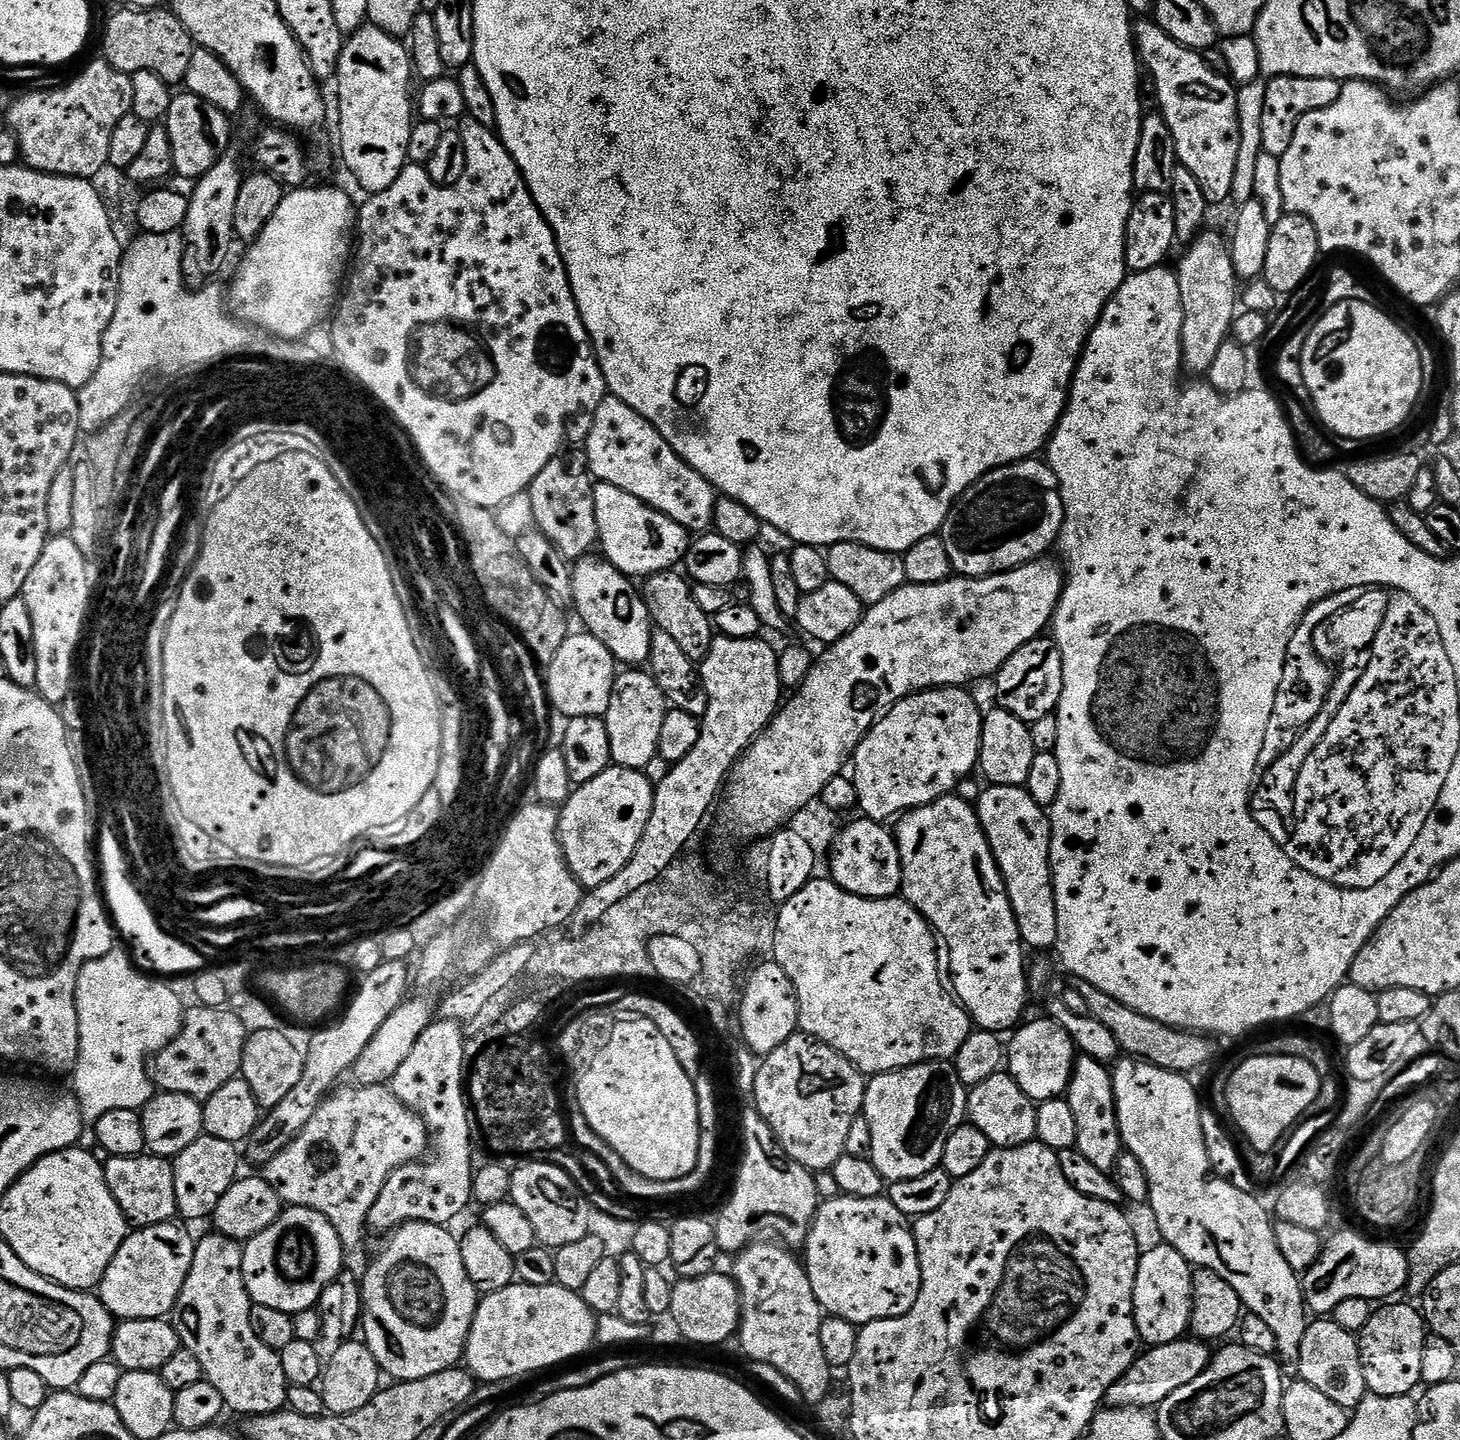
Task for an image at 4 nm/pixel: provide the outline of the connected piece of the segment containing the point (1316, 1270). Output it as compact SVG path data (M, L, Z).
M1340 1232L1332 1236L1320 1249L1320 1256L1302 1276L1304 1303L1309 1313L1327 1317L1346 1298L1366 1298L1384 1302L1395 1292L1404 1292L1408 1286L1408 1253L1402 1247L1367 1240L1356 1232Z

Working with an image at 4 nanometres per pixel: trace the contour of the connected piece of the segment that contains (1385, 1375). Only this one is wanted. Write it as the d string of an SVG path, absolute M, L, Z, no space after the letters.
M1396 1302L1377 1307L1370 1322L1366 1322L1366 1326L1358 1333L1362 1374L1366 1378L1368 1391L1373 1396L1412 1396L1415 1388L1419 1389L1422 1384L1422 1350L1426 1339L1426 1325L1419 1307L1392 1303Z

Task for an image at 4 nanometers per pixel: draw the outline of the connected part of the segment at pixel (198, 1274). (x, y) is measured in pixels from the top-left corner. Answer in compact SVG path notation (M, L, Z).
M211 1234L196 1245L196 1253L192 1259L192 1269L180 1296L176 1299L176 1306L170 1313L170 1323L176 1327L176 1333L181 1345L202 1362L204 1379L210 1381L214 1390L222 1394L225 1409L229 1413L241 1412L241 1417L265 1416L277 1411L288 1404L289 1382L282 1370L279 1351L267 1348L256 1336L252 1325L252 1297L249 1296L244 1285L244 1249L235 1240L226 1236Z

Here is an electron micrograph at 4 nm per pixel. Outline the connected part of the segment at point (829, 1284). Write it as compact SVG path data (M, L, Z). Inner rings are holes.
M840 1194L821 1203L806 1237L806 1267L810 1286L827 1315L846 1318L846 1322L863 1326L870 1322L898 1318L911 1310L920 1293L920 1259L916 1253L913 1229L904 1224L907 1224L906 1217L884 1196L854 1198Z

